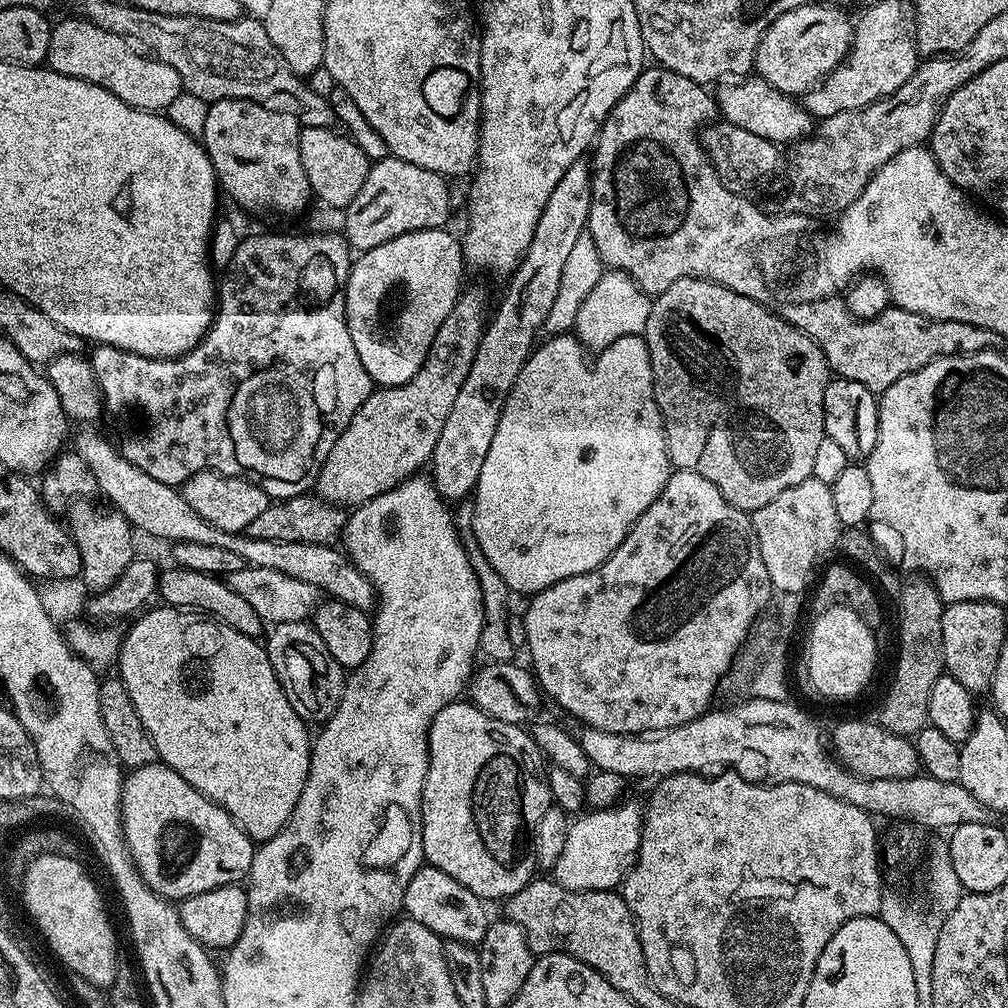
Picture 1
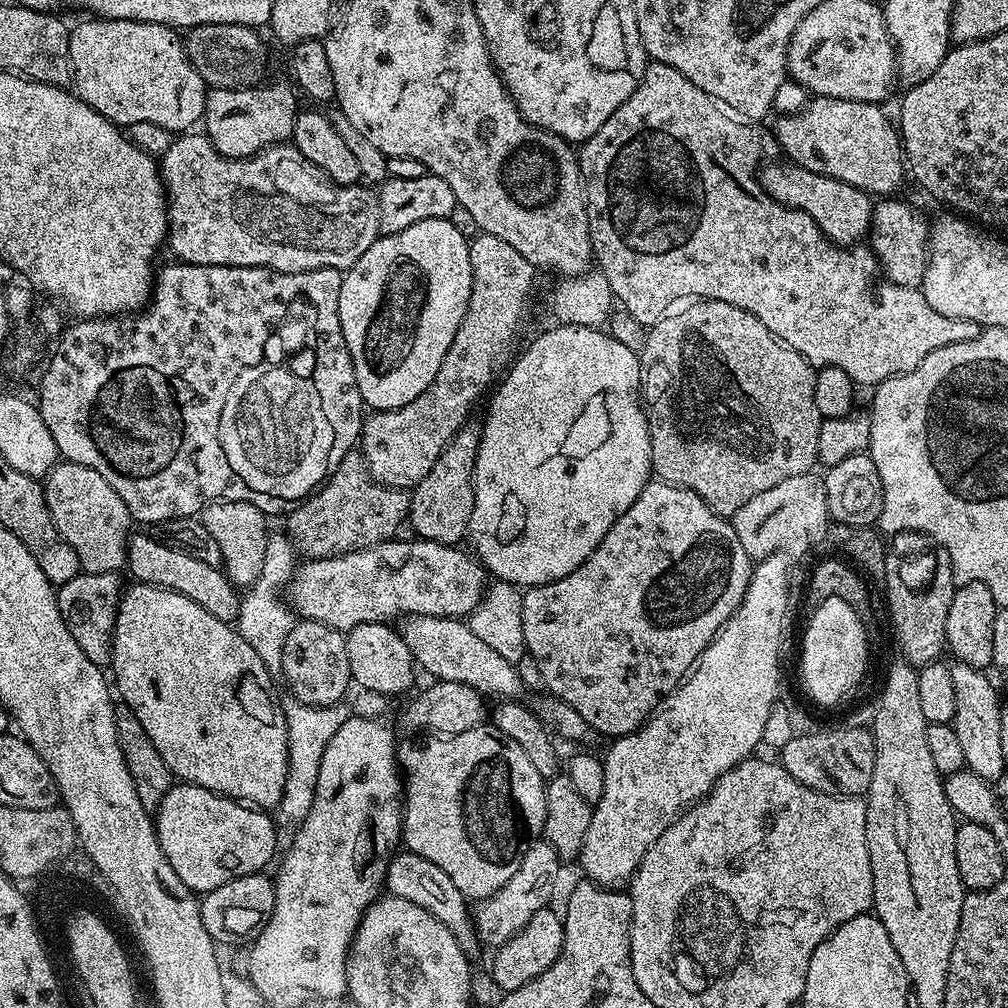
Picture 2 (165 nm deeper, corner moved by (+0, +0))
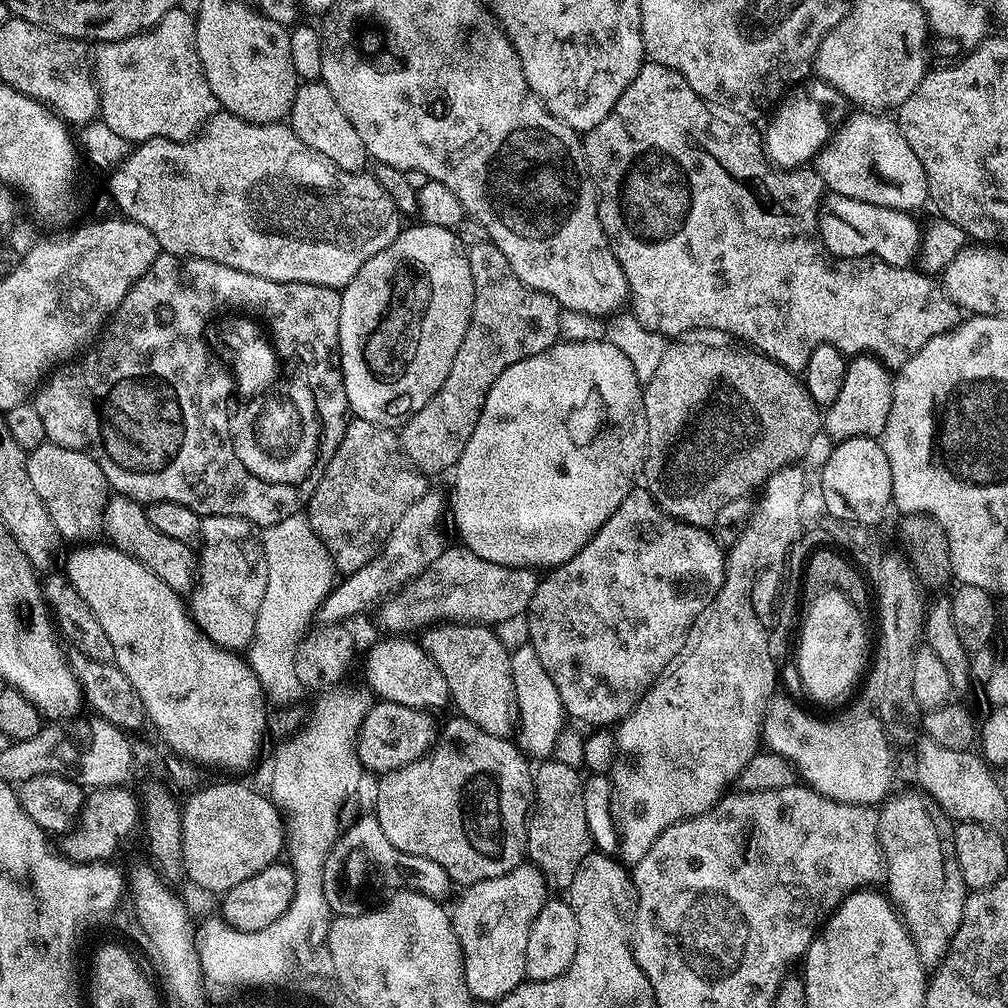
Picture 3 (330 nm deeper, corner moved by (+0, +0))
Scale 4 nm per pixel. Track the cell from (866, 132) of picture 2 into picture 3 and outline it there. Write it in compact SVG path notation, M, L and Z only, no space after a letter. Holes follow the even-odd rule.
M856 110L849 115L828 137L827 144L814 157L814 171L820 183L829 193L846 198L854 198L858 202L870 202L874 206L893 208L903 212L912 212L923 204L929 203L926 170L922 170L922 162L918 162L918 154L910 150L910 142L900 133L900 126L895 119L877 114L872 110Z

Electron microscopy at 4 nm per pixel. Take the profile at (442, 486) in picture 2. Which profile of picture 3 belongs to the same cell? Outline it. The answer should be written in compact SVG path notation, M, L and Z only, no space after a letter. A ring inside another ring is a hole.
M429 490L398 518L398 526L390 530L383 548L374 559L366 562L362 570L347 573L344 580L335 585L328 597L320 604L318 620L320 624L339 624L347 621L347 616L356 616L364 612L372 603L383 601L400 591L415 576L420 576L436 561L444 549L449 547L450 540L444 537L444 516L446 520L446 496L435 490Z

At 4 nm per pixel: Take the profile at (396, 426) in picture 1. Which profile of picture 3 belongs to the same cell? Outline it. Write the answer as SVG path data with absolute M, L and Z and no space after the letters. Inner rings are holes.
M488 240L466 251L474 278L474 306L466 338L462 338L454 366L450 366L450 374L446 374L446 382L442 382L438 394L403 421L398 432L404 457L428 478L447 468L455 469L462 450L466 450L466 442L470 442L470 434L474 434L474 426L478 426L486 394L490 394L490 386L498 382L502 370L514 366L514 362L522 362L522 358L542 354L561 339L562 309L553 296L523 284L518 274L510 270L506 254Z

